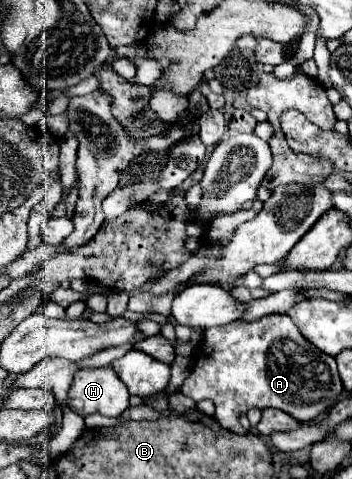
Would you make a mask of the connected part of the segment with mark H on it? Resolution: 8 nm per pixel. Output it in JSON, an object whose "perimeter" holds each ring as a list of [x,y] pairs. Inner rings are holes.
{"perimeter":[[[99,367],[99,369],[79,369],[73,377],[67,407],[79,415],[91,415],[101,413],[105,417],[119,417],[129,407],[129,393],[123,381],[113,373],[111,367]]]}

